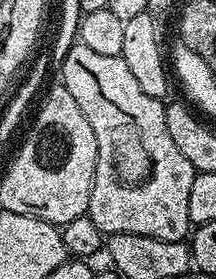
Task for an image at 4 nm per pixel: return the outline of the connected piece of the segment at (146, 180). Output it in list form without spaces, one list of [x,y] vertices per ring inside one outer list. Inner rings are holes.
[[[75,42],[68,50],[67,56],[61,61],[60,70],[61,86],[72,93],[76,105],[80,105],[84,117],[88,117],[88,125],[92,125],[92,133],[96,133],[96,177],[86,210],[96,229],[100,229],[106,237],[116,233],[136,233],[140,237],[156,237],[160,241],[183,242],[192,230],[188,196],[196,172],[188,157],[176,149],[168,133],[163,100],[148,97],[148,93],[140,89],[136,77],[132,77],[121,55],[104,57],[104,53],[96,53],[80,42]]]

